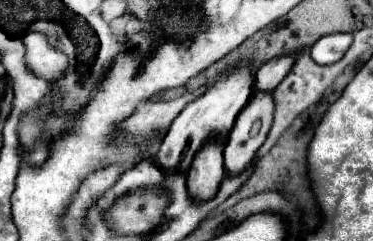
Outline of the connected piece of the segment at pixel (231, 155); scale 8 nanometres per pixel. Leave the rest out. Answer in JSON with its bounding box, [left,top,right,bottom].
[223,91,273,173]

